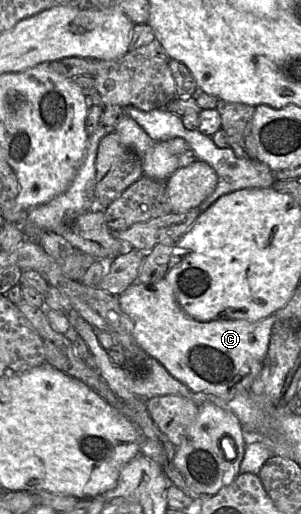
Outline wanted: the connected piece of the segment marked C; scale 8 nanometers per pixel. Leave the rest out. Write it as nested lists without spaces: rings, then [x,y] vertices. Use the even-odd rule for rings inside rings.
[[[165,278],[145,284],[134,282],[117,296],[122,311],[132,321],[133,337],[137,344],[192,391],[210,393],[228,400],[241,391],[249,390],[267,354],[274,316],[256,322],[243,319],[197,321],[181,309]]]

